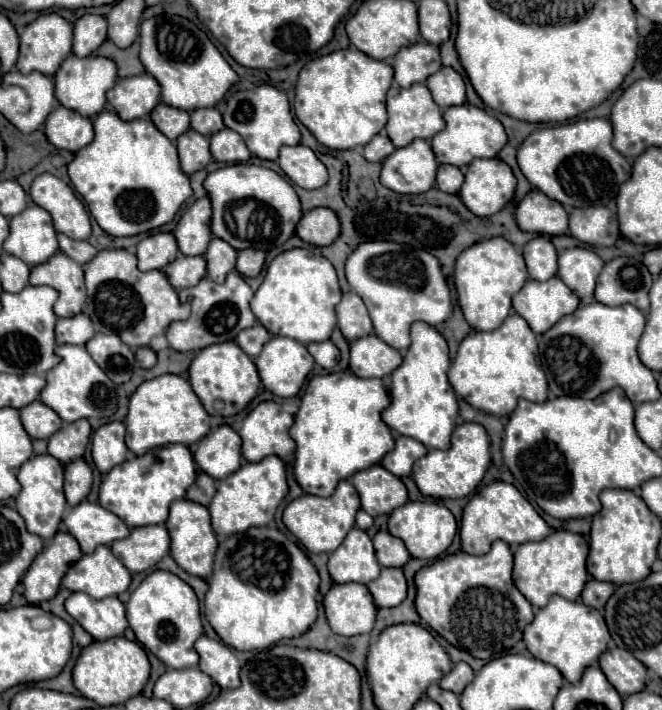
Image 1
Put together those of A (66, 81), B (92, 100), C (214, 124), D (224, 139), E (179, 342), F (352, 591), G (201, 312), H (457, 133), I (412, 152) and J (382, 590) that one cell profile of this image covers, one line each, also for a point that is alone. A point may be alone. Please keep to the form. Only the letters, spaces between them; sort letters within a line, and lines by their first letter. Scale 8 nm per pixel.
A B
C
D
E G
F
H
I
J

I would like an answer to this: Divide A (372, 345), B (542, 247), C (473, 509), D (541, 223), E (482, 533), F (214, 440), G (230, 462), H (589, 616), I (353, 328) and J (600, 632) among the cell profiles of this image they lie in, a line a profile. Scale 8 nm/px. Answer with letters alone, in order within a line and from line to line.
A
B
C E
D
F G
H J
I

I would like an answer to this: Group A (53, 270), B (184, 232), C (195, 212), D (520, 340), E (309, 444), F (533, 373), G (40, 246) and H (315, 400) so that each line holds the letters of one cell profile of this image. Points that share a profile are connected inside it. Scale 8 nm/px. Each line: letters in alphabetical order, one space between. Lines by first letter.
A
B C
D F
E H
G

